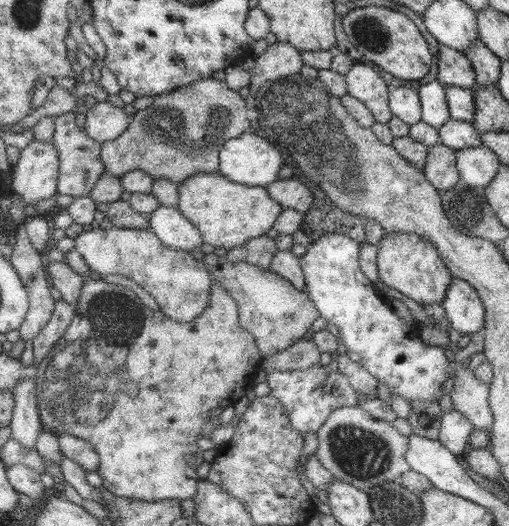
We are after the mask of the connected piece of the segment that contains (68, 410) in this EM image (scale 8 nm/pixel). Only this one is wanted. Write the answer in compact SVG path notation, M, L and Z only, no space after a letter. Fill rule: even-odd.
M90 279L82 285L81 295L78 299L78 302L75 304L75 310L76 314L71 320L70 326L66 329L64 336L62 336L62 338L60 338L60 340L58 340L58 342L54 344L52 350L50 350L50 352L48 352L48 354L46 354L46 356L42 360L40 360L40 362L37 363L37 378L35 380L36 398L38 400L38 409L41 413L41 420L43 423L44 431L51 432L56 436L57 434L70 434L71 436L74 436L76 438L82 438L88 441L88 443L90 443L94 447L94 450L97 452L99 457L99 466L96 472L103 478L103 487L108 489L111 493L114 493L116 496L143 500L146 502L156 502L164 499L180 499L182 501L186 498L193 498L193 496L197 493L198 481L200 479L196 472L198 468L202 465L202 463L205 462L203 458L204 451L202 451L198 447L197 440L201 437L211 439L212 432L219 426L220 414L222 414L223 410L227 407L234 407L236 403L238 403L238 401L240 401L240 399L245 396L244 392L250 389L250 387L252 387L252 384L259 378L261 378L261 362L263 361L263 356L259 353L259 348L257 347L254 335L244 330L242 328L242 325L240 324L237 302L234 300L234 298L232 298L232 296L230 296L230 294L228 294L228 290L224 290L224 288L220 286L220 282L212 280L211 297L210 302L208 303L208 307L204 309L204 312L202 314L199 314L198 317L194 318L193 321L181 323L174 319L168 318L160 310L154 312L149 307L146 307L146 305L144 305L144 303L142 303L142 301L140 300L140 297L138 297L134 293L134 291L132 291L132 289L128 287L108 283L102 280ZM186 454L194 455L196 457L196 461L193 464L188 464L188 462L186 462L185 460Z

